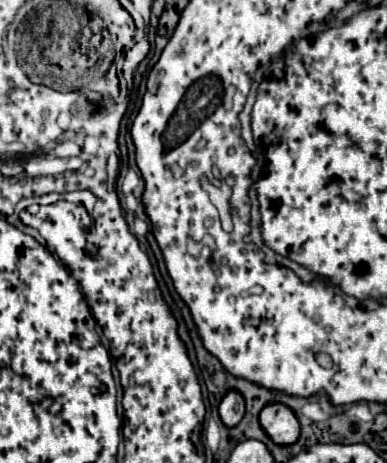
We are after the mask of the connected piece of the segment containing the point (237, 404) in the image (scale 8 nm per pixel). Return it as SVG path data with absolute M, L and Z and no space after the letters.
M229 391L221 405L219 405L219 415L221 415L221 421L227 425L227 427L235 427L243 415L245 415L245 403L243 403L243 397L235 391Z

